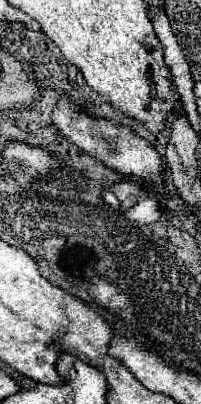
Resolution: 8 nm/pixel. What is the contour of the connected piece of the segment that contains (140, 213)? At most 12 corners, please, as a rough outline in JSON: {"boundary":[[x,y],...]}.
{"boundary":[[141,199],[125,213],[130,221],[148,225],[161,219],[163,203]]}

